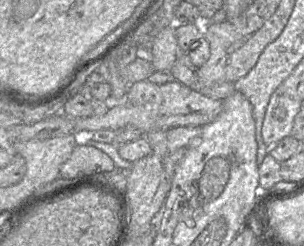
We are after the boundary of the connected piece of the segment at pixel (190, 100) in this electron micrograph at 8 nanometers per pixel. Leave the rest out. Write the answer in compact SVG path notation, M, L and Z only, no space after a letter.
M143 80L130 85L125 98L111 103L103 116L92 115L74 120L74 131L117 130L132 125L142 132L168 130L174 127L204 126L214 121L222 110L222 101L204 96L176 80L155 84Z

